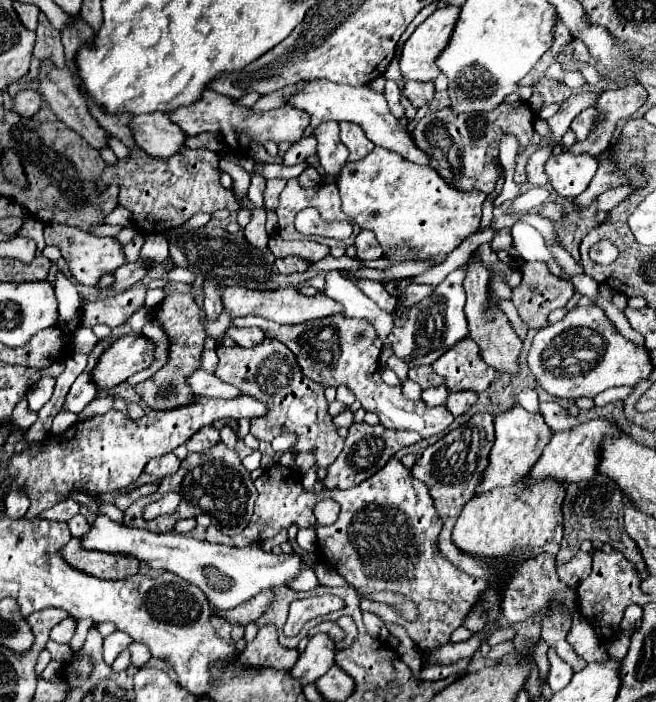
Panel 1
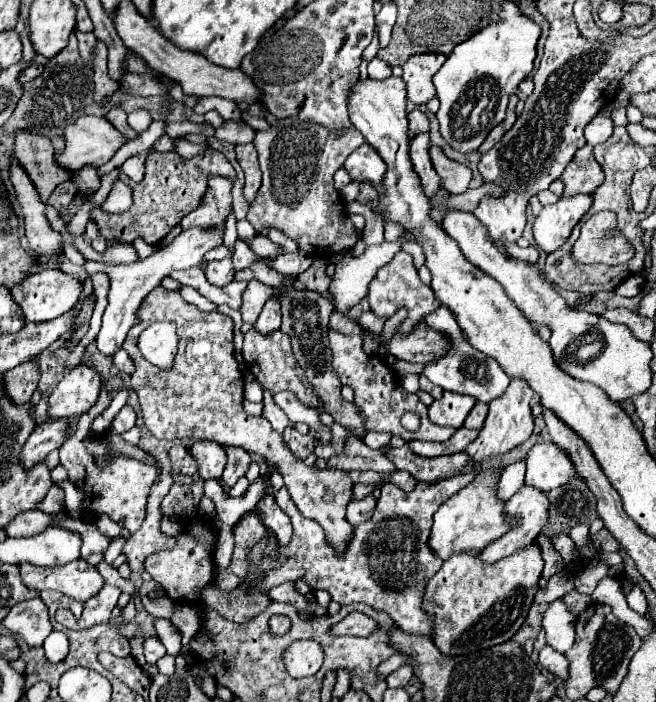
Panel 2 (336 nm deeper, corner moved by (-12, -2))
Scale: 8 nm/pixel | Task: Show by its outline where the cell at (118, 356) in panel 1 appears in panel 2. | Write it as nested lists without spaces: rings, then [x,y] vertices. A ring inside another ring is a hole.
[[[84,364],[76,366],[52,390],[48,418],[58,420],[58,418],[80,416],[82,412],[92,408],[92,404],[98,400],[102,384],[104,382],[96,370]]]

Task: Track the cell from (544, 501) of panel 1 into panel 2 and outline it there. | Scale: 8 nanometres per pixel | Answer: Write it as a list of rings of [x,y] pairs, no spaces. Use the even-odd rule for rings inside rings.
[[[538,542],[528,544],[520,552],[514,552],[512,556],[504,556],[504,560],[498,560],[496,564],[484,564],[480,554],[482,552],[472,556],[472,552],[464,552],[464,556],[460,556],[460,552],[456,552],[456,556],[450,556],[442,564],[438,574],[430,578],[426,584],[422,608],[434,616],[434,622],[436,622],[434,644],[448,656],[468,654],[468,652],[496,646],[500,642],[508,642],[524,624],[528,610],[534,602],[534,594],[538,592],[538,580],[544,568],[542,548]]]

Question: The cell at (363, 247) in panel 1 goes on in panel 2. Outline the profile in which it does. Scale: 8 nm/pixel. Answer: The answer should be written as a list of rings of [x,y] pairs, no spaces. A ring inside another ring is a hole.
[[[398,252],[388,264],[384,264],[384,268],[380,268],[380,272],[376,272],[376,276],[372,278],[372,284],[368,288],[368,300],[370,300],[370,308],[378,316],[386,316],[386,318],[390,318],[398,308],[406,308],[408,318],[400,324],[400,328],[404,332],[410,332],[414,324],[418,324],[430,310],[434,310],[440,304],[436,300],[432,288],[424,286],[420,282],[418,270],[412,264],[412,256],[408,256],[406,252]]]

